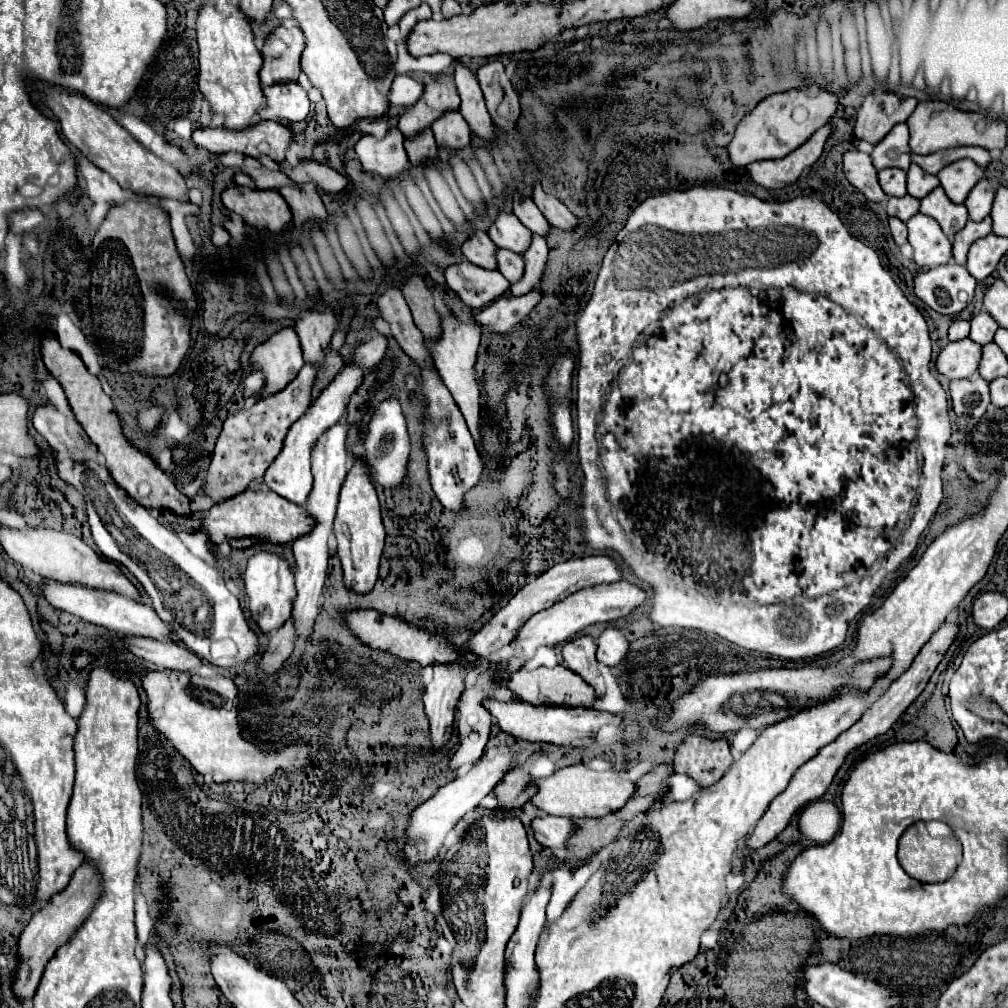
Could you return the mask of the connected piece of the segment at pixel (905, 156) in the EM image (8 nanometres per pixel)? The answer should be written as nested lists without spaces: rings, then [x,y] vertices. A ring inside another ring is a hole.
[[[896,124],[882,142],[878,142],[872,150],[872,162],[876,170],[882,168],[902,168],[910,166],[910,132],[906,124]]]

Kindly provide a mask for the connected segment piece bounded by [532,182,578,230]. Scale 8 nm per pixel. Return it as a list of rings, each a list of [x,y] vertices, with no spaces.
[[[536,182],[534,190],[532,190],[532,200],[534,204],[540,208],[540,212],[546,216],[546,220],[562,230],[572,230],[578,224],[578,218],[552,194],[546,194],[542,190],[542,184]]]

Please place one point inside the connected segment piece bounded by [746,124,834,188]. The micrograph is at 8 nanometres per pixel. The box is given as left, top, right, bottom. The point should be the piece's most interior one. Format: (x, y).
(769, 173)

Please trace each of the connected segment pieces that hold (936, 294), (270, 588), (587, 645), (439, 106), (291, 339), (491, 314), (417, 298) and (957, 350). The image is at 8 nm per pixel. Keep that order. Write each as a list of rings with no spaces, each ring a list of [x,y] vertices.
[[[958,264],[924,270],[914,278],[916,296],[946,316],[962,312],[972,302],[974,286],[976,280],[964,266]]]
[[[258,552],[248,560],[248,568],[244,572],[244,584],[250,598],[250,612],[252,618],[260,624],[262,632],[270,634],[280,628],[292,614],[292,604],[296,598],[296,584],[294,584],[294,570],[290,562],[274,552]]]
[[[578,636],[576,640],[568,640],[562,646],[562,658],[570,670],[582,674],[582,678],[594,686],[596,694],[606,692],[604,678],[598,672],[600,662],[596,660],[596,640],[592,636]]]
[[[438,76],[426,82],[422,98],[400,116],[398,130],[404,138],[414,138],[416,134],[432,128],[432,124],[446,112],[460,108],[460,96],[454,86],[444,84]]]
[[[282,328],[276,334],[272,334],[266,342],[262,342],[252,354],[252,366],[258,366],[258,370],[262,370],[266,376],[264,394],[274,394],[274,392],[282,390],[288,382],[292,382],[298,376],[300,368],[304,366],[302,346],[300,346],[300,340],[298,340],[294,328]]]
[[[540,286],[524,296],[512,296],[504,294],[498,300],[494,300],[488,308],[484,308],[476,320],[484,328],[492,328],[494,332],[510,332],[514,326],[522,324],[522,320],[532,312],[532,308],[542,300]]]
[[[410,274],[402,284],[402,294],[412,310],[414,324],[422,330],[426,338],[436,338],[440,334],[440,316],[434,308],[432,292],[426,288],[422,276]]]
[[[970,338],[950,342],[938,356],[936,368],[950,380],[970,378],[982,360],[982,346]]]

